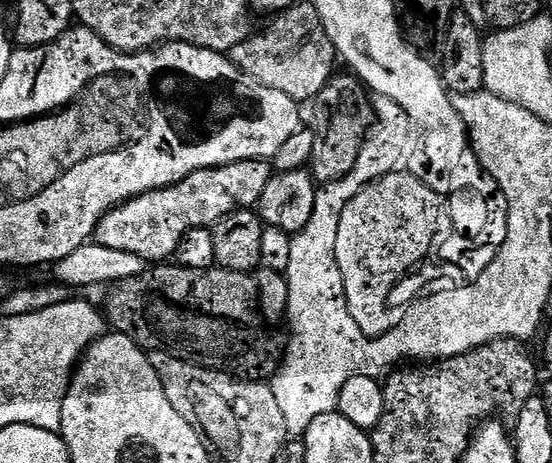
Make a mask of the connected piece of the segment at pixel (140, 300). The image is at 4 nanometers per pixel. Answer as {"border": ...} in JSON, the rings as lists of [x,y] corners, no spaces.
{"border":[[[167,262],[144,270],[133,278],[118,281],[108,291],[105,316],[114,331],[133,338],[133,342],[148,353],[168,352],[200,368],[214,368],[216,372],[234,374],[239,378],[270,378],[275,375],[281,352],[271,341],[271,332],[260,311],[260,294],[256,277],[249,272],[225,270],[212,266],[205,270],[181,268]]]}

